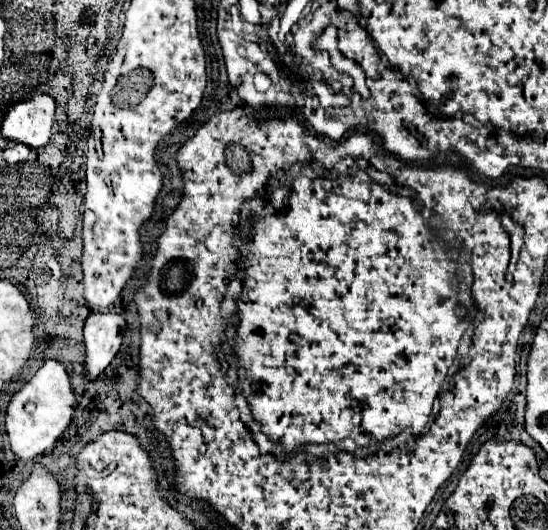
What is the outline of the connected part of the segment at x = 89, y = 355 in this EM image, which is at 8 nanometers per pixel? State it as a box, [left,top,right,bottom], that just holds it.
[84,313,126,381]

